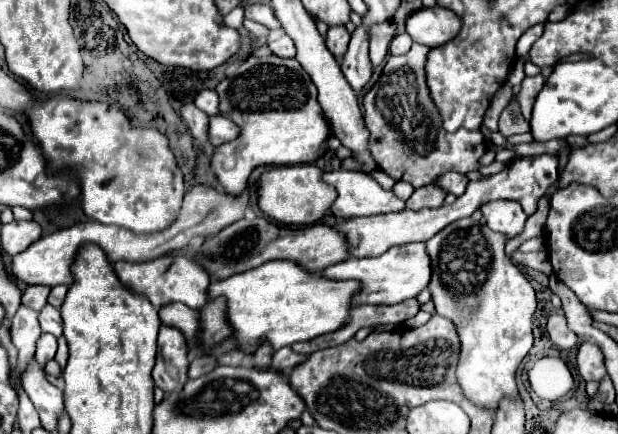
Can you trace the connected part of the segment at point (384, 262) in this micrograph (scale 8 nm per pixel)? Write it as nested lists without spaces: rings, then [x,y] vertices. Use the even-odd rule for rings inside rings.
[[[407,243],[399,247],[391,247],[387,253],[379,257],[349,257],[347,261],[335,263],[321,271],[321,275],[331,279],[355,279],[361,281],[361,291],[353,297],[353,305],[371,303],[371,305],[393,305],[411,297],[417,297],[431,279],[431,259],[427,255],[425,243]]]

